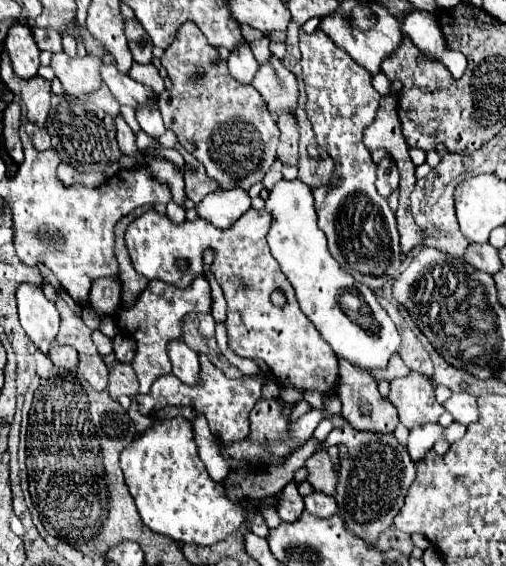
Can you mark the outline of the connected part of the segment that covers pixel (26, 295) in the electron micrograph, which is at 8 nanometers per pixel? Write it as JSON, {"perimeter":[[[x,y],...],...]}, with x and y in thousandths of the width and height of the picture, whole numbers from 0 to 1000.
{"perimeter":[[[42,504],[34,511],[34,539],[38,567],[53,595],[85,627],[97,627],[105,599],[117,585],[117,553],[109,539],[89,528],[81,507],[65,504]]]}

